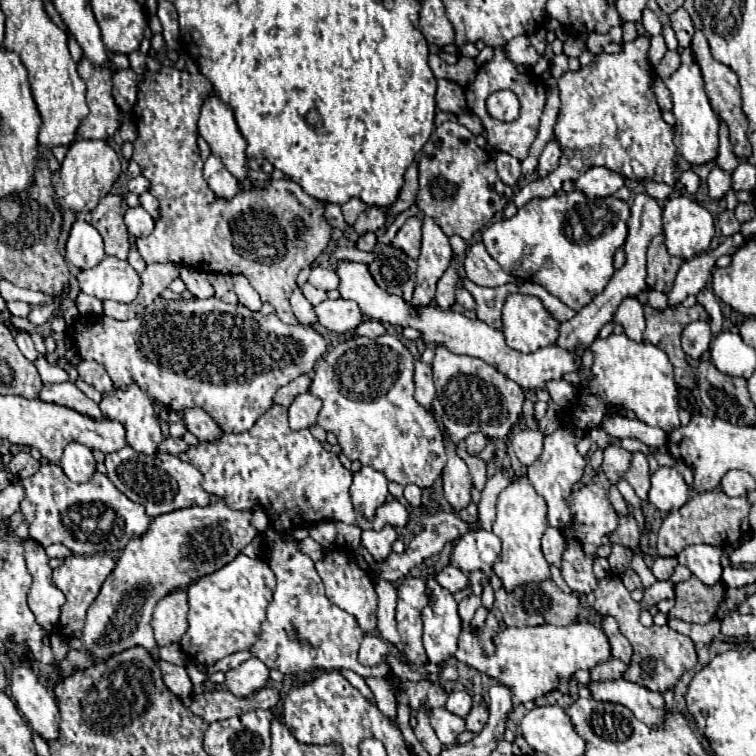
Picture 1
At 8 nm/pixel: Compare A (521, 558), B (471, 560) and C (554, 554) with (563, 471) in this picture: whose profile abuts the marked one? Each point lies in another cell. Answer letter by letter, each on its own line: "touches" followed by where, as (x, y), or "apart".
A: touches (541, 497)
B: apart
C: touches (555, 527)

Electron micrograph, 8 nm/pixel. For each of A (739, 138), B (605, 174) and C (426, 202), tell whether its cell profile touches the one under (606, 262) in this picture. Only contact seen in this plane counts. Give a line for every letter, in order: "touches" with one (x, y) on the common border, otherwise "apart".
A: apart
B: touches (592, 197)
C: touches (488, 225)

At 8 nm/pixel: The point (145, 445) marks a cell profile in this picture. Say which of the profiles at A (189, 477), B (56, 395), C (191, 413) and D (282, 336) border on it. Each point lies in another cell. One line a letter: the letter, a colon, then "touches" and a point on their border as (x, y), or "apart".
A: touches (140, 451)
B: touches (100, 410)
C: apart
D: touches (140, 388)

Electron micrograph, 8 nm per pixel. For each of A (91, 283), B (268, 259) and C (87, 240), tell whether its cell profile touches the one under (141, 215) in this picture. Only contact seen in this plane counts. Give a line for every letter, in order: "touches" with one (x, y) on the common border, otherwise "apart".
A: apart
B: touches (149, 234)
C: apart

